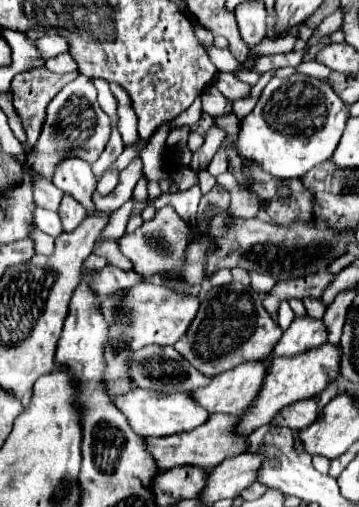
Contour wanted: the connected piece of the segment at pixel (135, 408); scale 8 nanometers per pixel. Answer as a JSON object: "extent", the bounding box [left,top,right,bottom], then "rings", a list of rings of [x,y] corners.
{"extent":[114,388,210,436],"rings":[[[134,388],[132,392],[114,398],[114,404],[118,410],[122,410],[122,414],[126,414],[134,432],[138,432],[142,436],[170,436],[170,434],[178,434],[178,432],[188,432],[188,430],[194,430],[196,426],[200,426],[202,422],[206,422],[210,418],[210,412],[204,410],[186,392],[162,394],[156,390]]]}

